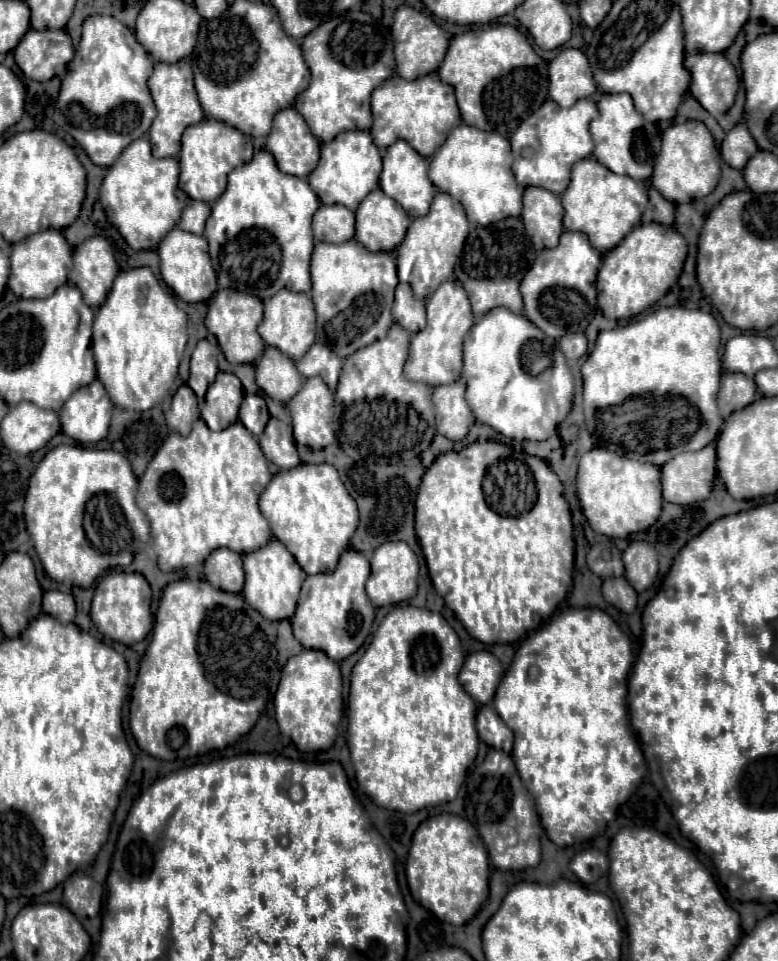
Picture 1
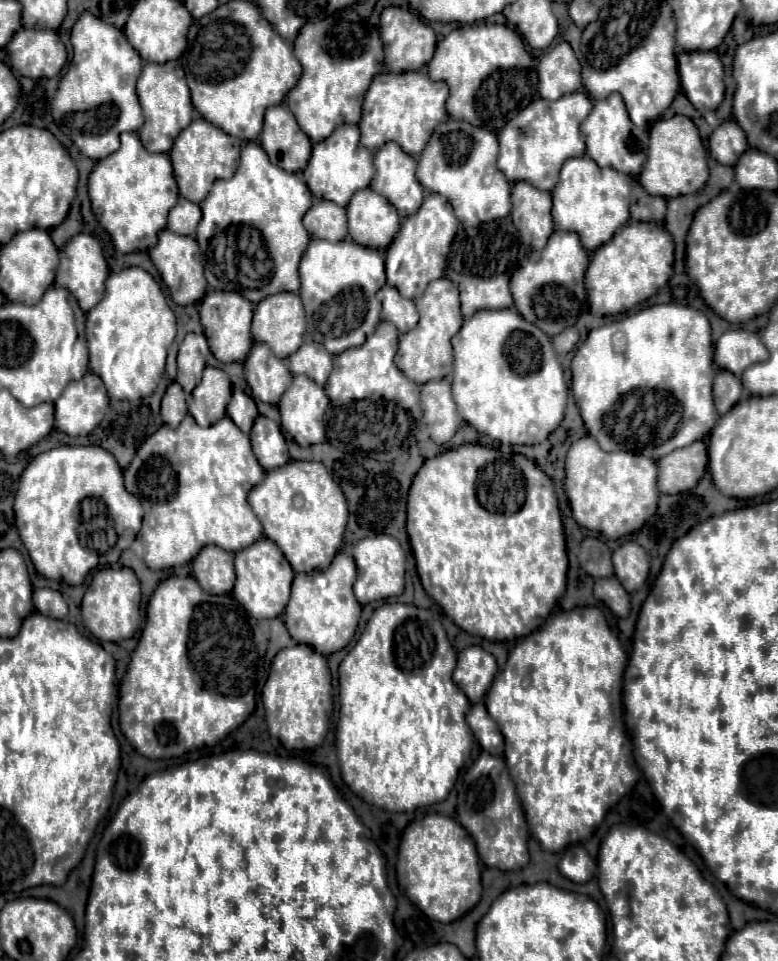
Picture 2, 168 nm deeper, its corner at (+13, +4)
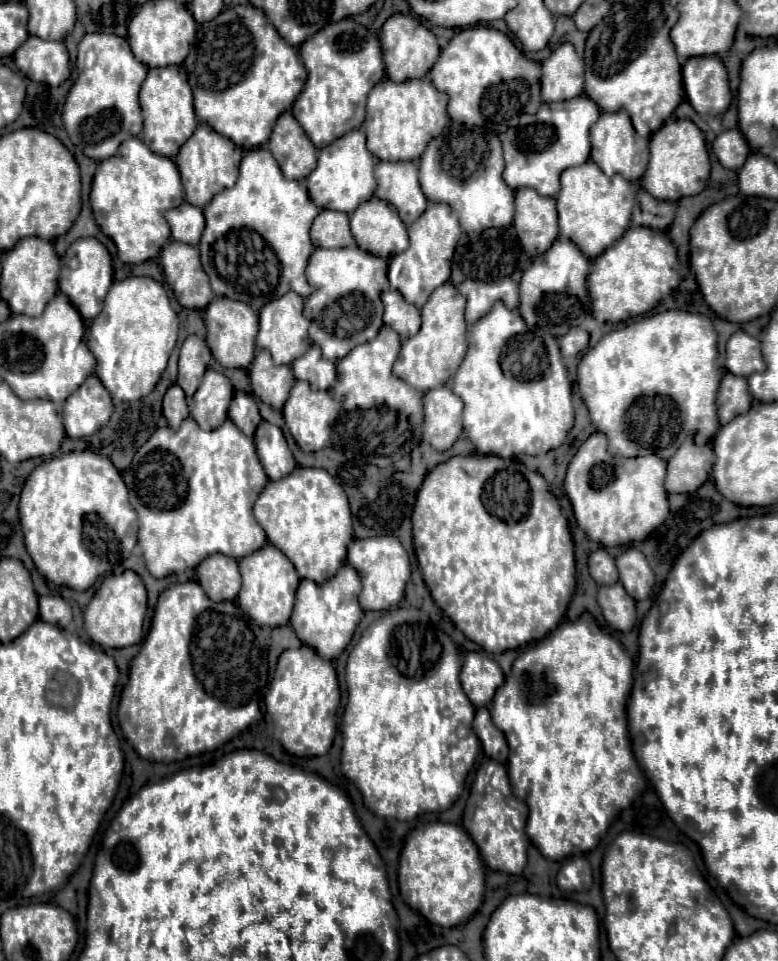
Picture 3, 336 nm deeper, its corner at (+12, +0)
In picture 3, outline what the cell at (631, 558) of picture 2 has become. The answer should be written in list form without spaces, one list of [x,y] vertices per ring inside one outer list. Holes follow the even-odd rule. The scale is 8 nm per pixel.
[[[636,548],[626,550],[616,558],[620,582],[634,600],[646,600],[654,586],[654,572],[648,566],[644,554]]]

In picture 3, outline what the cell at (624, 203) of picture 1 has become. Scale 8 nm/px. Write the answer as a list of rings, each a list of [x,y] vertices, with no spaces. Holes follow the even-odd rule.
[[[594,162],[568,168],[560,176],[560,192],[556,196],[558,208],[558,238],[572,240],[588,258],[600,256],[630,228],[630,212],[636,198],[636,188],[622,176],[606,176]]]

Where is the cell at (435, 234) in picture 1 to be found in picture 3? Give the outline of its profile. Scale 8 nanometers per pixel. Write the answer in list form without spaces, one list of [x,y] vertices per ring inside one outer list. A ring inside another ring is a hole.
[[[430,204],[428,210],[408,226],[410,246],[406,252],[400,252],[390,258],[388,280],[394,290],[400,290],[410,304],[422,308],[422,304],[430,298],[430,294],[448,282],[450,278],[450,262],[454,256],[454,248],[462,236],[460,222],[448,204]]]

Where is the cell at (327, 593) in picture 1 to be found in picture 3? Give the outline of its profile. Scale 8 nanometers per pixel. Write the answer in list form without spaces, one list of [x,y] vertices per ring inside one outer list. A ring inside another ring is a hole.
[[[344,564],[338,570],[338,574],[332,576],[324,584],[316,584],[312,580],[302,580],[298,586],[298,592],[296,592],[296,606],[294,606],[294,612],[290,618],[290,624],[292,624],[294,632],[298,634],[298,638],[306,646],[314,648],[318,652],[318,656],[322,656],[326,660],[340,656],[344,652],[344,648],[350,644],[352,634],[362,618],[362,608],[358,604],[360,590],[362,590],[360,576],[348,564]]]

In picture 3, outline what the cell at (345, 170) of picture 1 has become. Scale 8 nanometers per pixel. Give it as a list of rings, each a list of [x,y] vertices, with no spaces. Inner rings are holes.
[[[350,130],[332,144],[318,150],[318,166],[316,170],[306,178],[308,194],[314,200],[316,206],[338,210],[338,212],[354,212],[358,204],[370,200],[376,190],[376,178],[374,178],[374,164],[376,158],[366,148],[366,134],[362,130]]]

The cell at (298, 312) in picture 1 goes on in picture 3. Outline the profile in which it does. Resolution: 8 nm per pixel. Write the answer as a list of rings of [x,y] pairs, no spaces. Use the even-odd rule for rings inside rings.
[[[288,292],[260,310],[260,330],[256,336],[256,346],[268,350],[272,354],[274,364],[292,364],[296,358],[300,358],[306,352],[310,344],[308,340],[310,320],[306,320],[302,308],[304,308],[304,298],[298,296],[296,292]]]

